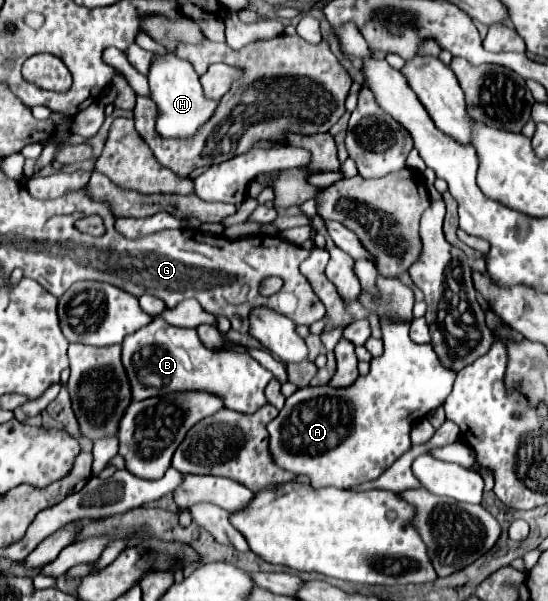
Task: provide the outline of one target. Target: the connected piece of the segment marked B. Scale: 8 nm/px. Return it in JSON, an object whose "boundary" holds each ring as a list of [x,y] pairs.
{"boundary":[[[157,317],[149,325],[125,337],[121,347],[121,361],[131,385],[131,401],[143,401],[177,391],[207,391],[221,397],[227,409],[241,413],[255,413],[267,403],[265,387],[273,373],[263,369],[247,353],[237,353],[233,349],[207,349],[199,341],[195,329],[175,327]]]}

